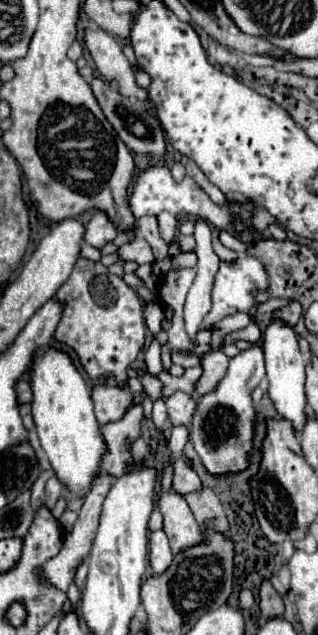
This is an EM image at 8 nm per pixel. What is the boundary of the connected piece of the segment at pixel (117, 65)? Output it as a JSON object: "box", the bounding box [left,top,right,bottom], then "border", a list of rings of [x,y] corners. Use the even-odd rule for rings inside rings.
{"box":[84,29,148,101],"border":[[[86,29],[84,41],[96,61],[96,69],[114,91],[120,91],[124,97],[136,97],[138,101],[148,99],[148,89],[142,89],[136,83],[134,71],[124,57],[120,43],[110,33],[102,29]]]}

